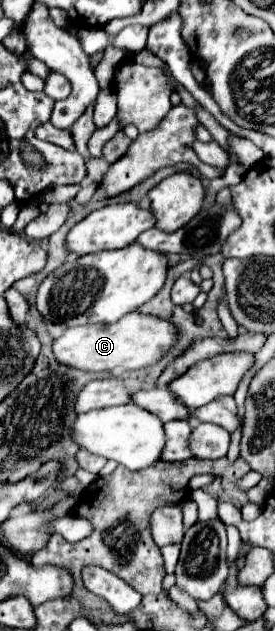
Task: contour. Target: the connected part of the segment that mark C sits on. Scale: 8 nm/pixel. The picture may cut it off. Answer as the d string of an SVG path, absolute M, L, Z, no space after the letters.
M133 311L113 325L85 325L81 329L67 329L59 339L53 341L53 355L61 365L91 373L113 371L115 367L139 369L155 365L175 343L175 339L177 331L171 323Z

